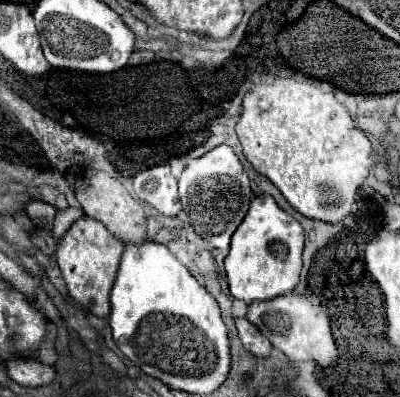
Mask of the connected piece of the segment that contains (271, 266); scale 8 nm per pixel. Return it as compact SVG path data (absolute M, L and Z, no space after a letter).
M256 194L250 202L246 218L232 234L230 252L224 260L230 294L246 304L254 300L266 300L280 294L288 294L298 284L302 268L304 232L298 220L286 214L272 196Z

